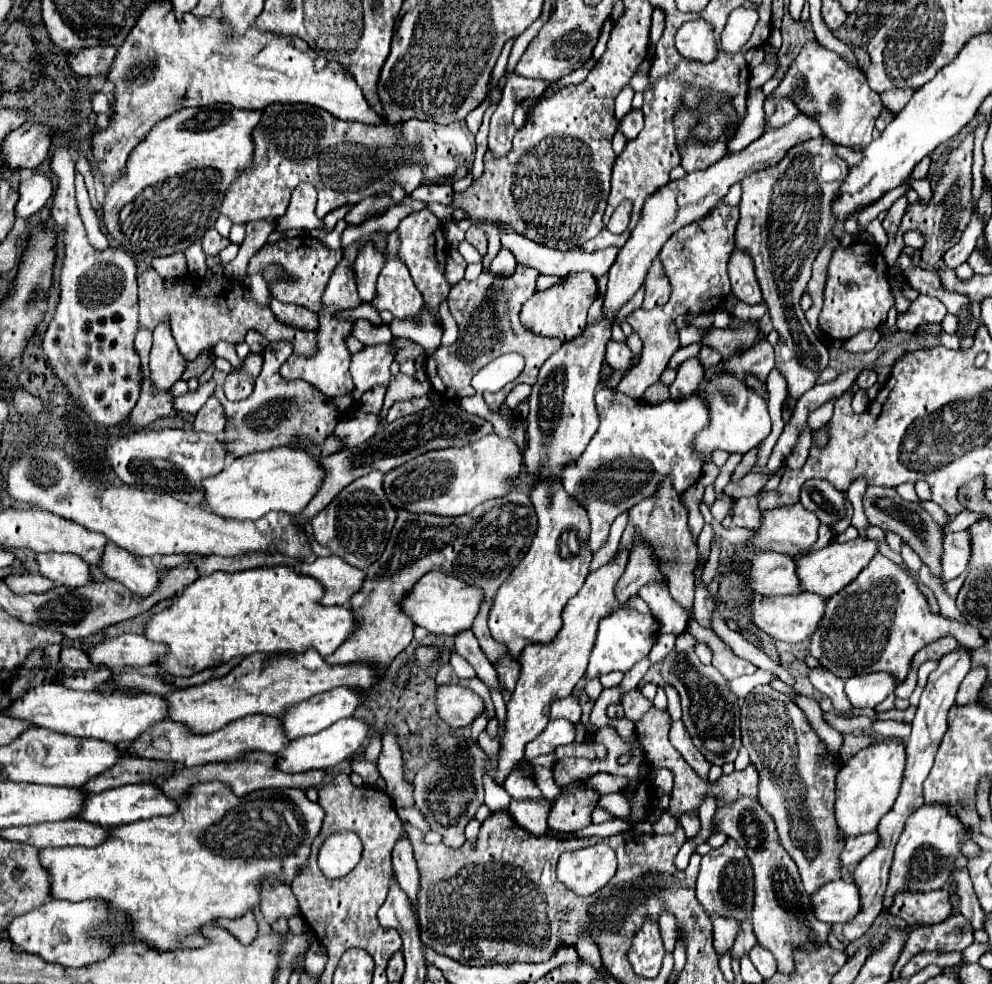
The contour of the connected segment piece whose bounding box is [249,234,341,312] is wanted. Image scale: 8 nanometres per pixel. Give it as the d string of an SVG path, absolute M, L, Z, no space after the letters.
M303 234L303 236L297 236L297 238L281 240L277 244L265 244L251 258L249 274L263 272L265 266L269 266L271 262L281 264L283 270L293 276L293 282L287 282L287 280L275 282L271 286L273 298L277 298L279 302L287 302L287 304L301 304L301 306L317 312L319 308L322 308L322 296L323 292L325 292L325 286L329 282L329 274L333 272L333 266L337 266L339 260L341 260L341 250L331 250L331 248L323 246L323 242L319 242L319 240Z

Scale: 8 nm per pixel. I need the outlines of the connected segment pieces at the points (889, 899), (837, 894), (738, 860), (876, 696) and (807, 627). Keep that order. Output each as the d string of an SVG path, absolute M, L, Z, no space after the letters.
M943 804L921 806L915 814L911 814L903 826L903 832L895 848L889 884L883 894L883 912L889 912L897 892L931 892L947 888L947 880L955 870L955 856L959 854L959 846L963 840L969 838L969 828L955 816L951 816Z
M833 880L815 890L809 900L817 920L827 924L847 922L859 910L857 886L853 886L853 882Z
M731 838L721 848L715 848L703 856L701 872L697 878L697 900L707 914L717 912L737 922L749 918L753 908L753 870L749 866L747 854Z
M885 672L857 674L845 682L845 694L853 708L875 708L893 690L893 678L885 676Z
M755 594L749 600L749 620L753 626L769 634L771 638L783 642L803 642L813 636L819 618L825 610L825 598L817 598L817 594L797 594L797 596L761 596Z

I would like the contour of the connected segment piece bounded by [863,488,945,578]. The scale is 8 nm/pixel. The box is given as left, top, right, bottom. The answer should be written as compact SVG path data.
M867 488L863 506L865 506L865 514L873 526L879 526L881 530L891 530L891 532L899 534L901 540L919 554L921 562L929 568L929 572L933 576L941 578L941 554L943 554L945 532L929 516L929 512L925 508L911 504L911 502L907 502L907 508L905 508L905 500L895 490L889 490L889 488Z

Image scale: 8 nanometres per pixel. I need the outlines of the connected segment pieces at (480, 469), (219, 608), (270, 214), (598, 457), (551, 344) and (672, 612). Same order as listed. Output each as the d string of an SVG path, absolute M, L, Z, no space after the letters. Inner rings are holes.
M489 434L461 448L445 448L437 454L421 454L393 470L383 478L383 490L395 510L411 514L463 516L485 500L505 496L511 486L509 478L521 472L523 456L513 442Z
M289 566L253 568L233 574L213 572L197 578L177 598L173 598L169 608L155 614L145 628L145 636L167 646L167 652L157 660L157 666L161 666L163 674L173 676L191 676L231 660L233 656L249 656L253 652L269 656L289 652L303 654L313 648L321 656L329 656L349 636L349 630L353 630L353 614L349 614L349 606L321 606L317 598L321 598L321 586L317 586L313 578L303 578Z
M269 104L263 110L263 116L251 132L253 138L253 162L247 170L239 172L239 178L229 186L221 212L229 216L231 222L253 222L253 220L263 220L263 218L281 218L287 212L291 192L299 182L309 182L317 188L317 218L325 218L327 212L345 206L345 204L357 204L363 198L377 196L377 194L387 194L389 186L393 182L401 182L405 190L413 192L421 184L437 182L437 184L449 184L453 178L465 176L469 170L455 170L451 176L441 176L433 168L433 158L437 152L437 146L441 150L447 150L451 154L467 156L467 168L473 164L473 152L475 152L475 136L467 130L465 122L453 122L449 126L439 126L431 122L421 122L421 120L409 120L401 122L399 126L387 126L387 124L361 124L361 122L349 122L349 120L339 120L331 116L329 112L309 106L309 104Z
M599 388L595 394L595 408L599 416L595 436L585 452L577 460L567 462L559 472L565 492L581 502L589 514L592 553L607 542L613 520L637 502L653 496L665 478L671 478L679 496L699 480L703 462L693 454L689 440L693 440L697 430L703 430L709 422L709 410L701 396L649 406L621 394L619 390Z
M517 264L513 276L495 276L491 270L483 270L481 276L477 280L461 280L459 284L455 284L447 296L447 304L449 304L449 312L451 316L457 320L459 324L459 338L453 346L441 346L431 358L429 358L429 382L431 386L449 400L457 400L457 398L465 398L465 396L473 396L475 390L471 388L471 378L475 376L475 372L479 372L487 362L491 362L493 358L507 354L507 352L519 352L525 358L525 370L521 372L521 376L511 382L509 386L505 386L503 390L495 392L495 394L483 394L485 402L489 406L499 408L505 400L505 396L521 382L531 384L537 380L537 370L543 366L543 362L561 348L561 340L555 338L543 338L531 330L527 330L519 320L519 310L523 306L523 302L527 298L531 298L537 292L537 278L539 272ZM517 290L521 292L519 298L511 298L511 292Z
M651 582L639 590L639 596L647 602L651 612L661 618L661 632L681 634L687 630L689 614L673 600L667 582Z

